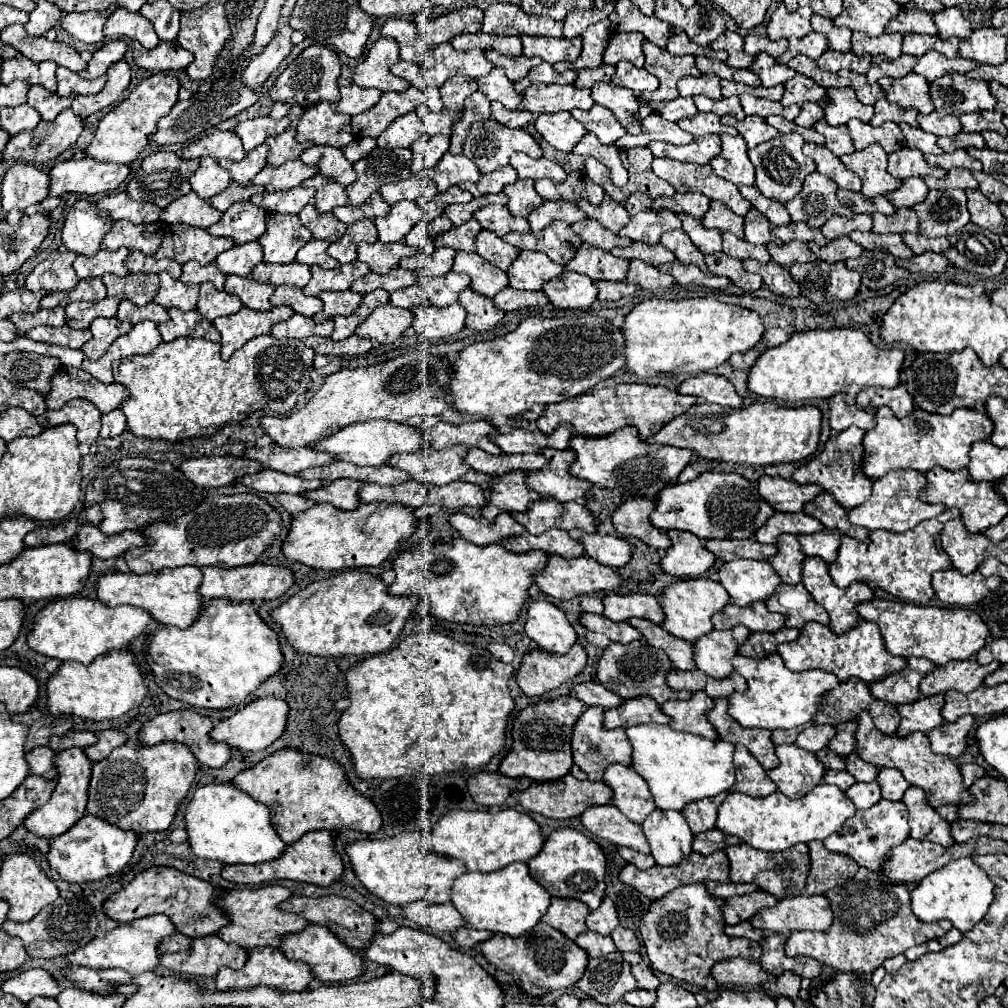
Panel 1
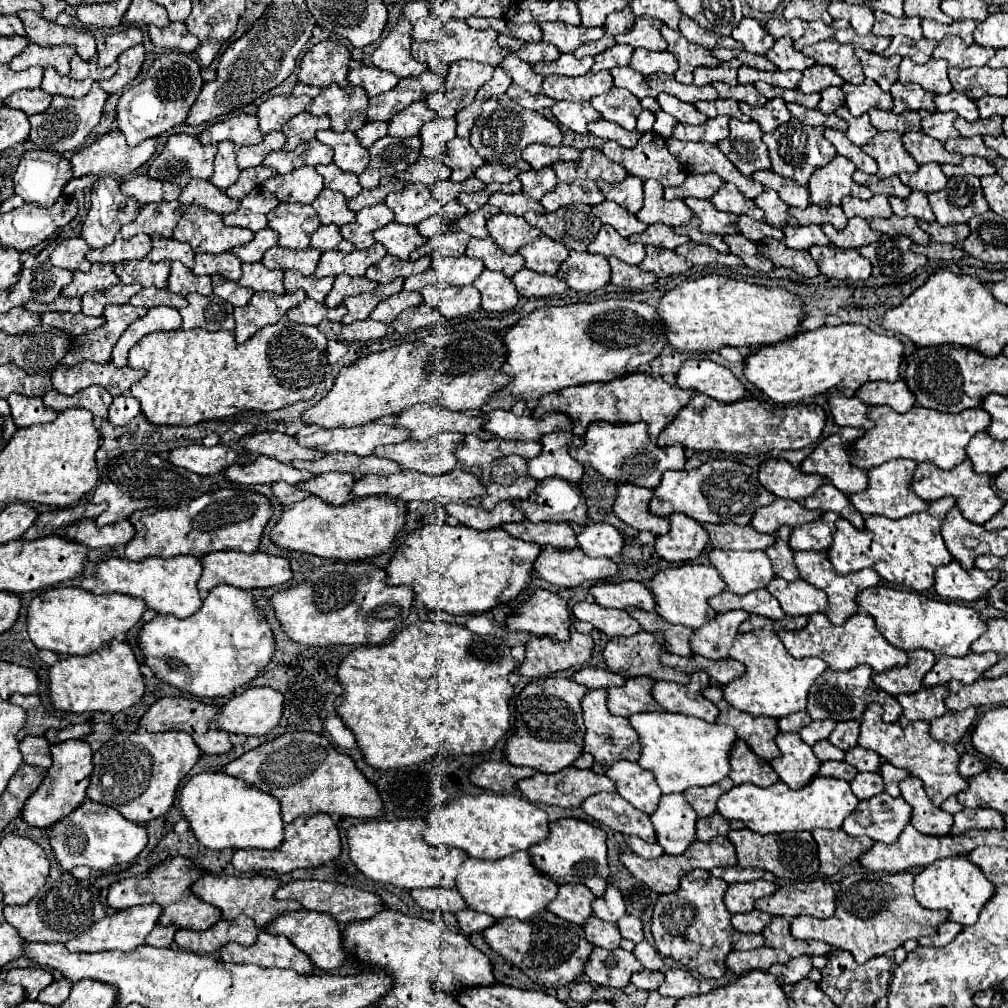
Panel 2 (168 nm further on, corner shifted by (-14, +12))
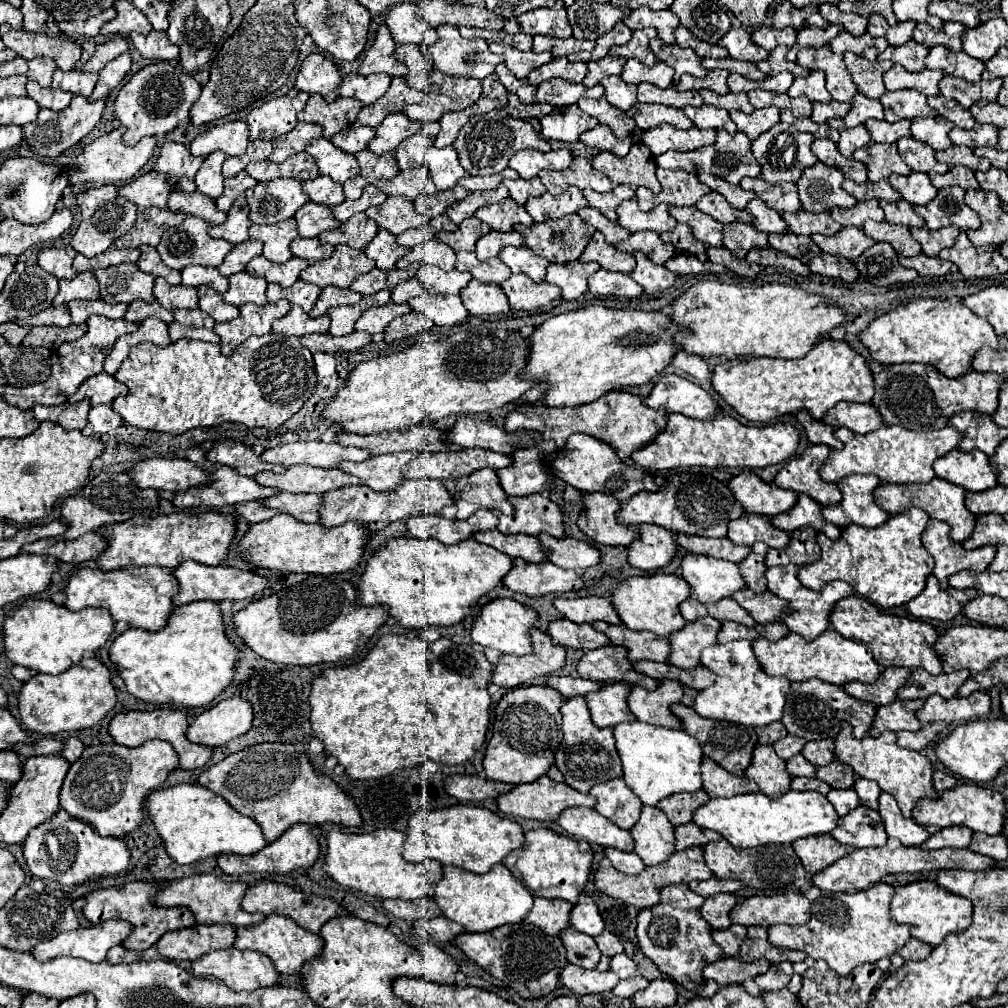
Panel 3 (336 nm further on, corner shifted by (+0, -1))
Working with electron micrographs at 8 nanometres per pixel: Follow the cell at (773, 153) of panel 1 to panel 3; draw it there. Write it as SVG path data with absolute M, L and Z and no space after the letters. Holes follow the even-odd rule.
M780 122L776 124L776 128L770 128L768 132L764 132L762 136L758 136L752 142L752 154L758 160L760 168L762 168L762 180L768 180L770 184L784 184L784 182L792 182L796 184L798 178L802 176L802 172L816 164L818 158L812 154L810 144L812 144L812 134L804 134L798 132L796 128Z

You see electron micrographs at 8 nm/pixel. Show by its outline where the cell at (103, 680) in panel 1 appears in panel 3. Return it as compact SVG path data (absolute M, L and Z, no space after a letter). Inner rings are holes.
M84 658L76 668L70 668L60 676L32 676L20 690L18 706L26 728L40 734L84 730L98 724L116 706L116 688L112 684L110 670L98 658Z

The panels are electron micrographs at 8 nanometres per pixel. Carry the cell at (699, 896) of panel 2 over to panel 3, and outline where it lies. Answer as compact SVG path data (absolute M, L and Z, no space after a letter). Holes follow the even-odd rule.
M672 884L662 888L660 902L638 914L638 944L640 950L664 972L670 980L682 984L686 990L694 990L702 984L702 970L706 964L724 958L720 946L712 940L712 928L702 918L700 908L704 898L692 892L686 884Z

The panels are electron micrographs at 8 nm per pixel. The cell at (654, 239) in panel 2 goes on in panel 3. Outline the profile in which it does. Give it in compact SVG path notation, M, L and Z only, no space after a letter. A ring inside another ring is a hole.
M648 230L630 234L630 238L620 242L620 244L616 244L616 248L620 252L628 252L628 254L640 250L656 264L664 264L664 262L668 262L676 254L672 244L664 244L656 232L648 232Z

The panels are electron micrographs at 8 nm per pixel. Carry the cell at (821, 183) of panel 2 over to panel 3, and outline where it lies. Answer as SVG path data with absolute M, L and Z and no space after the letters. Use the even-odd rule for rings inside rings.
M822 162L804 170L804 176L796 182L802 208L806 212L830 212L832 208L852 208L856 198L842 190L844 174L834 166Z

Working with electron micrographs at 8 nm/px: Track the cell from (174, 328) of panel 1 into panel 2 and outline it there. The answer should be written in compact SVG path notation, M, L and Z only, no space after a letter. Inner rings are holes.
M190 293L188 305L180 309L182 329L202 327L206 331L234 331L234 307L216 295L202 297L198 293Z

